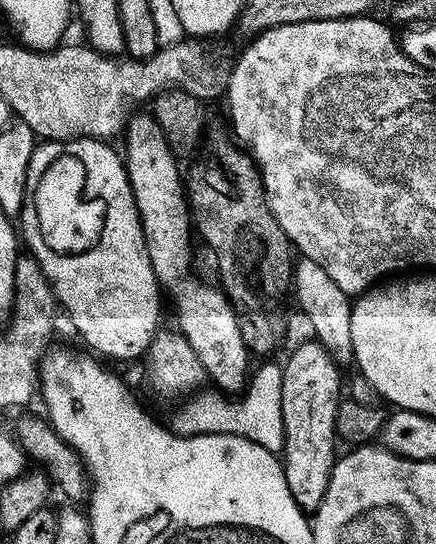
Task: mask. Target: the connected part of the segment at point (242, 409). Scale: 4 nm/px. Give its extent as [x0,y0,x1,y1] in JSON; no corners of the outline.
[169,364,284,454]

